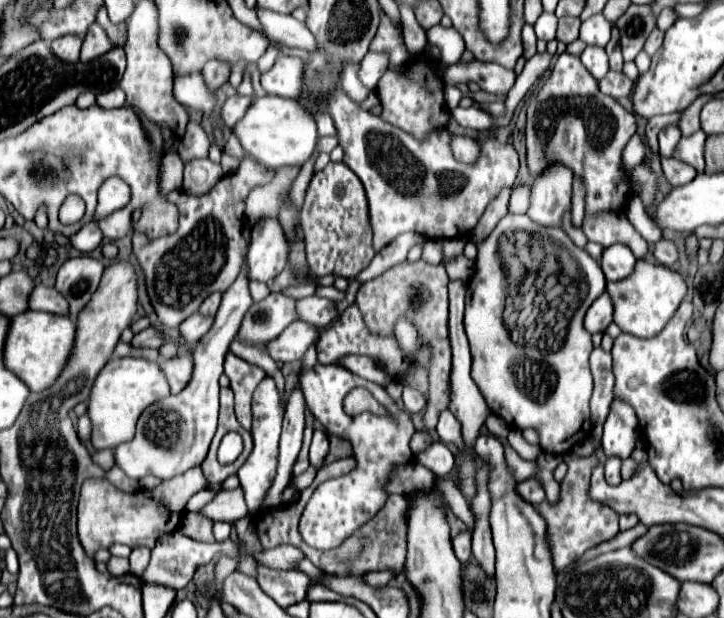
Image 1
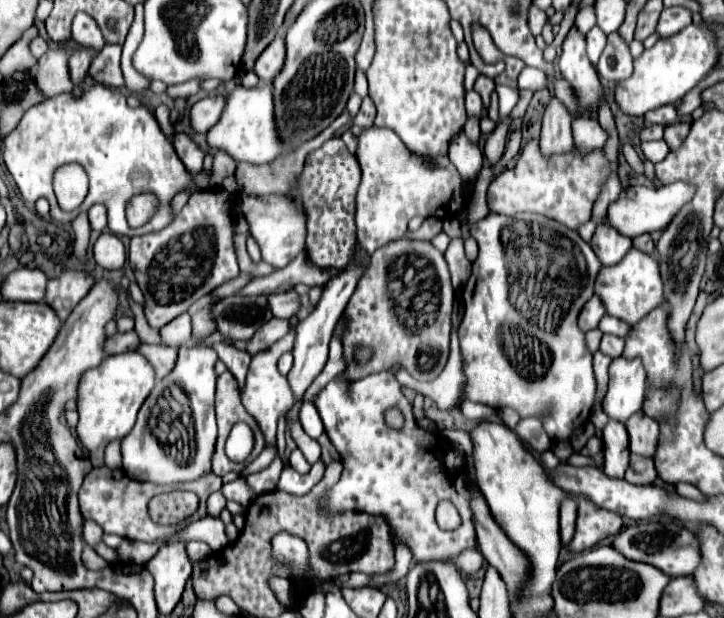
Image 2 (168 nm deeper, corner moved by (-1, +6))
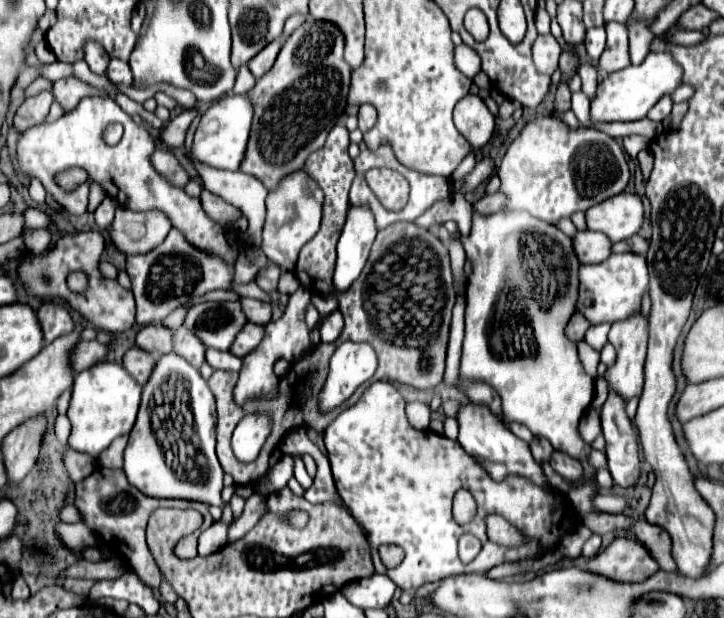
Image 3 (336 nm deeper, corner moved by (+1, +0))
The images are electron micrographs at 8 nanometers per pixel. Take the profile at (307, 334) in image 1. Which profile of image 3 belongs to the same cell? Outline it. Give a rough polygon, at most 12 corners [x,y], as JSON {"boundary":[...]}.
{"boundary":[[246,322],[230,352],[244,358],[262,340],[262,326]]}

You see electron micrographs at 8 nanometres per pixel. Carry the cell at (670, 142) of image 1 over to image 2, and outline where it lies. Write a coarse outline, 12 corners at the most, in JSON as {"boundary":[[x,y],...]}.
{"boundary":[[674,104],[648,112],[646,122],[670,126],[678,120]]}

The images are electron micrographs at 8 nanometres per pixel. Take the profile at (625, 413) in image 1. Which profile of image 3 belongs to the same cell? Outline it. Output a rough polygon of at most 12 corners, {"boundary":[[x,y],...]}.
{"boundary":[[642,310],[614,322],[618,352],[604,374],[626,400],[640,396],[648,320]]}

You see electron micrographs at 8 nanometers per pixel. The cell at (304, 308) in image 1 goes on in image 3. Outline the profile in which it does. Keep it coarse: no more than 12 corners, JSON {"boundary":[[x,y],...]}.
{"boundary":[[240,296],[248,322],[272,320],[268,302]]}

